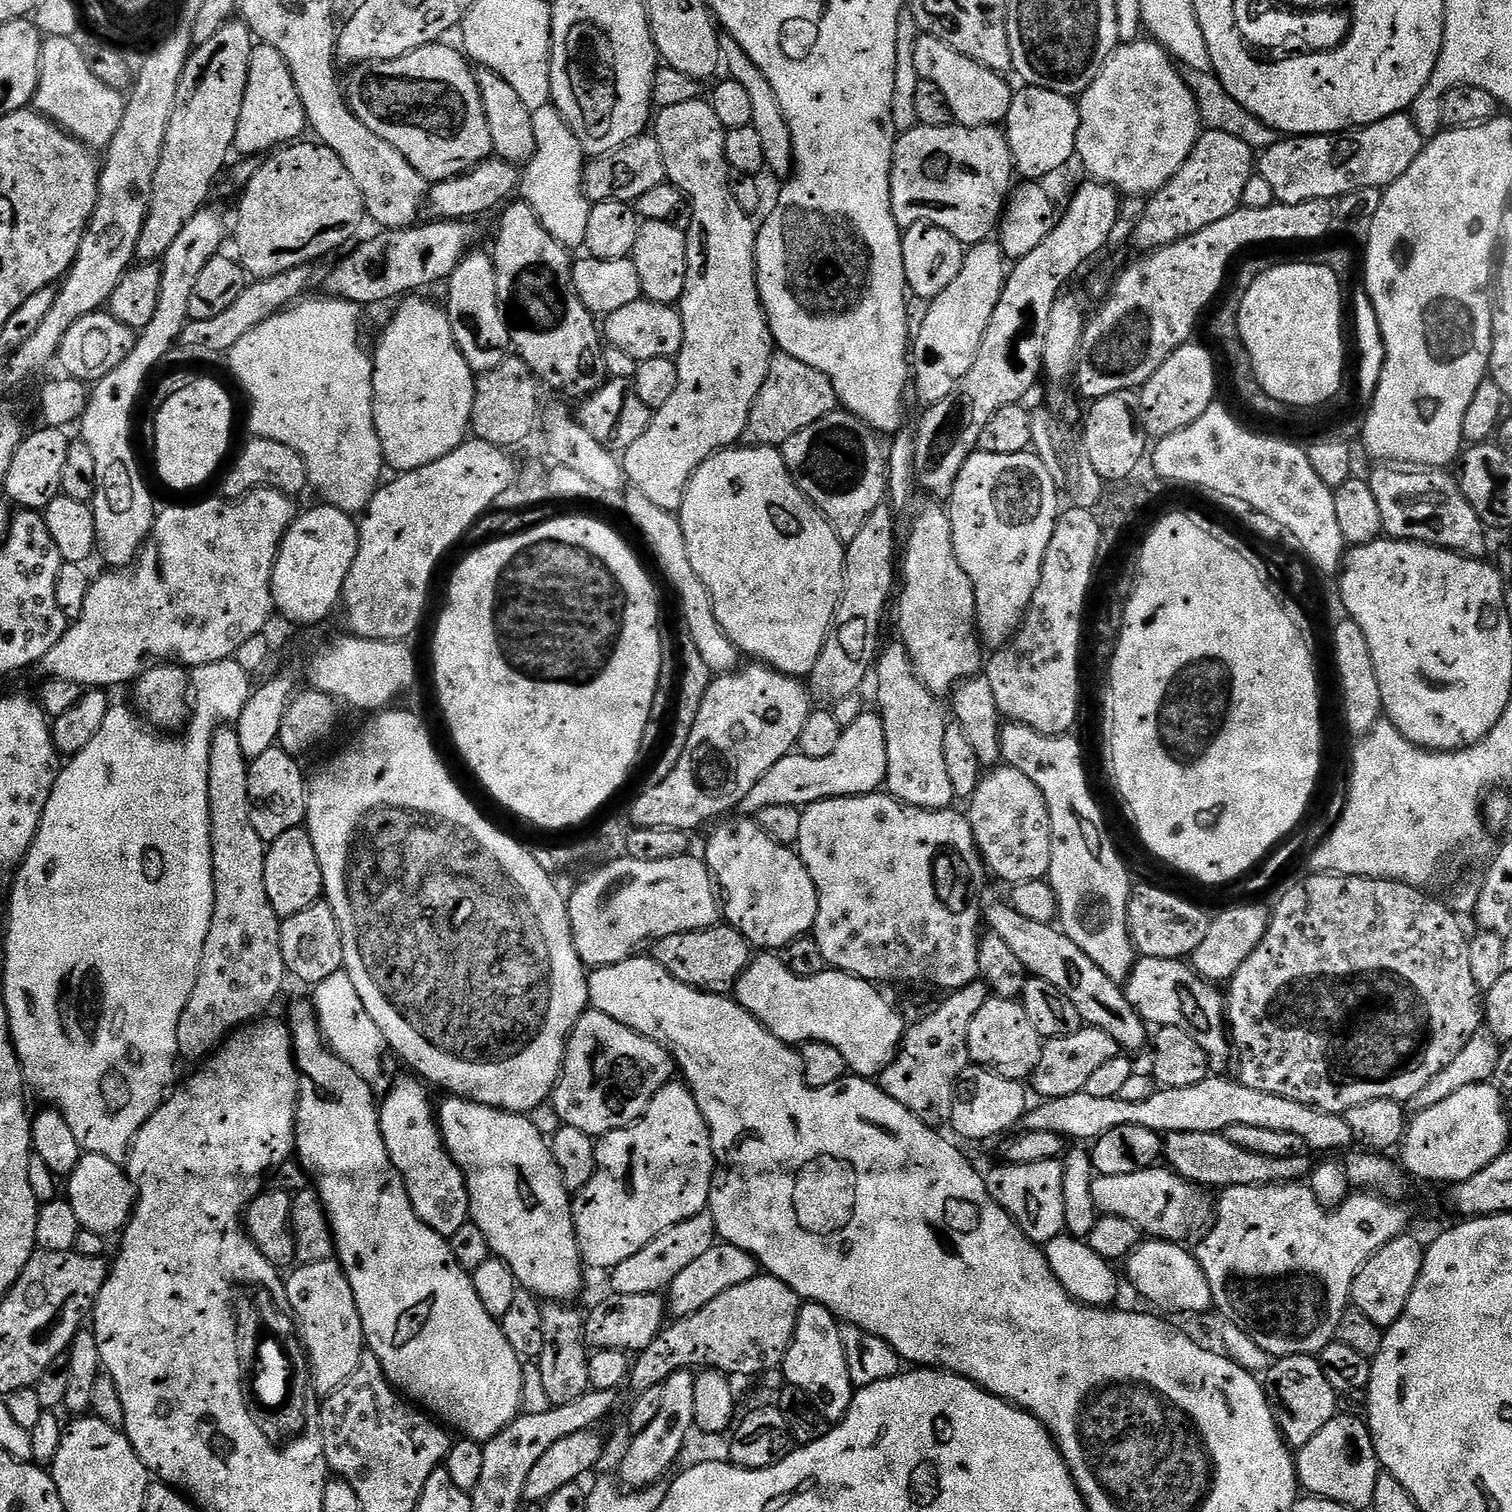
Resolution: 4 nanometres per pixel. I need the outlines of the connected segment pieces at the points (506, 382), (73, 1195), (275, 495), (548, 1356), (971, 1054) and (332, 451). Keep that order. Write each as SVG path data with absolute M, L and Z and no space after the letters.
M515 354L509 355L508 359L502 362L502 366L498 366L489 372L479 373L476 389L474 390L474 410L472 411L472 423L470 425L471 435L475 439L485 440L505 450L515 449L515 444L520 444L523 440L530 439L532 431L535 428L537 431L538 421L542 416L542 408L540 412L539 387L541 388L541 385L538 383L536 373L530 370L530 366L525 360L521 360Z
M93 1152L81 1155L78 1166L74 1166L72 1173L66 1177L66 1184L68 1184L67 1202L74 1206L74 1214L78 1214L81 1228L94 1234L102 1234L105 1238L123 1233L125 1226L128 1225L128 1219L132 1217L132 1209L136 1207L138 1192L133 1188L127 1171L117 1161L102 1158L102 1154Z
M258 488L254 492L242 496L238 500L231 501L227 498L220 500L204 500L201 504L188 504L185 508L168 508L159 513L156 524L152 527L152 535L147 544L144 545L134 566L117 568L105 571L105 576L100 576L91 581L86 594L86 606L82 606L82 614L77 620L71 621L68 628L62 634L58 646L46 654L42 661L42 668L48 671L49 677L58 680L75 680L81 686L91 686L96 690L112 690L115 684L128 684L140 679L150 666L161 662L175 662L181 666L187 666L195 670L204 668L207 664L231 660L236 651L241 648L242 642L249 638L261 635L265 631L268 619L274 616L274 605L272 603L272 571L280 544L284 541L284 535L298 515L298 507L291 495L279 492L273 488Z
M548 1302L542 1307L542 1330L546 1333L546 1342L538 1363L542 1370L542 1387L554 1406L574 1402L574 1398L582 1398L582 1394L590 1390L590 1349L584 1343L586 1316L583 1311L580 1313L572 1307L576 1306L568 1302Z
M992 996L974 1014L974 1022L970 1022L968 1035L968 1059L973 1065L988 1068L1011 1080L1027 1081L1032 1071L1038 1066L1038 1058L1042 1058L1044 1040L1034 1030L1030 1018L1026 1018L1026 1010L1019 1000L1007 1000Z
M310 299L293 303L243 335L226 353L228 368L252 403L248 412L251 435L290 446L304 460L309 485L316 487L327 503L349 514L360 514L380 487L380 475L386 472L382 442L378 442L374 426L372 356L364 353L359 340L362 308L348 300Z

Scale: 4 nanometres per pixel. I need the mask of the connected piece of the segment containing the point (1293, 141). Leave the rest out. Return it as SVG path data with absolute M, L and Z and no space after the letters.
M1407 111L1395 112L1373 124L1350 128L1347 132L1328 132L1324 136L1290 136L1277 139L1274 146L1258 156L1258 174L1274 189L1281 204L1307 200L1335 201L1354 190L1374 186L1387 190L1422 154L1426 138Z

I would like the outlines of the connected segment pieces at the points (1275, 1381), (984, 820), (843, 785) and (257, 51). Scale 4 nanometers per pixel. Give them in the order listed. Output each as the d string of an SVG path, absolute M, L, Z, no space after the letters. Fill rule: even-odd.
M1281 1356L1273 1364L1276 1365L1269 1370L1268 1377L1263 1377L1262 1380L1264 1393L1268 1395L1268 1404L1272 1407L1272 1417L1280 1428L1284 1443L1288 1445L1289 1449L1299 1450L1306 1446L1306 1442L1310 1442L1310 1438L1314 1438L1314 1434L1318 1434L1318 1430L1322 1430L1322 1426L1326 1426L1326 1422L1330 1422L1336 1417L1338 1394L1334 1390L1334 1386L1330 1386L1330 1382L1326 1382L1326 1374L1322 1374L1322 1366L1316 1356Z
M997 766L985 771L980 777L972 799L967 801L966 815L974 830L974 842L984 858L985 869L992 872L1008 886L1022 882L1034 882L1047 877L1050 870L1050 810L1046 806L1046 798L1042 798L1042 790L1022 774L1022 770L1007 766Z
M865 710L851 726L844 728L842 738L838 738L838 747L826 758L806 758L799 754L789 754L781 758L778 762L774 762L774 766L770 770L766 770L766 774L762 774L762 778L758 778L758 783L754 785L754 790L750 790L750 794L746 794L746 798L741 802L739 811L744 814L754 814L758 810L766 810L766 806L794 806L801 810L808 807L814 802L822 802L823 800L833 800L834 798L842 798L843 796L868 796L872 792L880 792L886 784L886 730L882 730L882 718L872 710Z
M257 43L252 49L252 57L250 58L250 78L246 82L246 98L242 98L242 115L238 117L238 130L234 130L234 148L237 153L241 152L239 155L244 158L256 158L261 154L259 152L264 152L263 154L271 153L273 150L279 149L281 146L287 145L289 142L296 142L301 139L300 136L303 132L306 132L308 128L308 119L304 113L304 107L302 102L298 98L298 90L294 86L294 78L290 74L290 70L286 66L286 62L282 58L282 54L278 54L278 50L274 50L274 46L269 44Z

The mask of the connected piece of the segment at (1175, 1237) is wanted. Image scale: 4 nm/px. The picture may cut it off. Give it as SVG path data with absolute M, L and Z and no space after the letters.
M1153 1166L1134 1174L1097 1175L1092 1182L1092 1193L1103 1215L1126 1218L1126 1222L1134 1222L1145 1237L1153 1240L1187 1241L1196 1223L1207 1221L1210 1216L1210 1200L1208 1204L1205 1189L1184 1180L1167 1166Z

